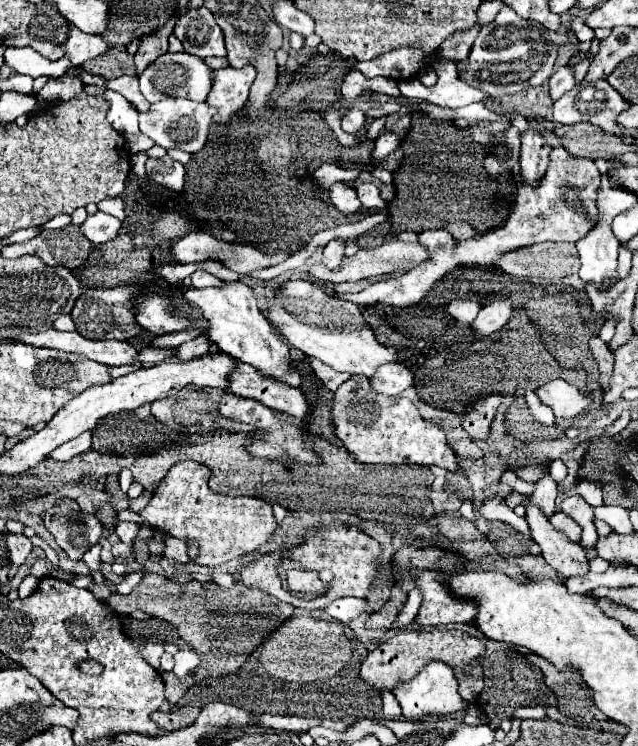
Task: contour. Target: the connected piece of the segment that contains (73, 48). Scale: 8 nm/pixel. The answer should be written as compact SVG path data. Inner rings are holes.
M69 23L67 41L63 43L63 51L65 51L65 57L69 57L73 65L83 65L85 61L101 55L107 47L109 45L101 37L87 35L79 31L73 23Z

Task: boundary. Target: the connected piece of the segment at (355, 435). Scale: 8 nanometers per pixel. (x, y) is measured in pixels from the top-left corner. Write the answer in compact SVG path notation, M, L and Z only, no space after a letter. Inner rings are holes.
M353 375L335 391L333 425L335 435L357 463L437 465L449 471L457 471L459 467L455 453L447 443L447 429L423 419L407 397L389 397L371 391L371 381L365 375Z

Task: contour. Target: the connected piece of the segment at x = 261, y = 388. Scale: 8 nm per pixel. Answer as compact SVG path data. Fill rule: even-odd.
M235 359L235 363L239 363L239 367L235 367L235 375L231 375L231 387L227 387L231 393L239 397L253 397L271 409L295 415L299 419L307 415L309 403L297 387L287 387L277 379L259 375L255 367L239 359Z

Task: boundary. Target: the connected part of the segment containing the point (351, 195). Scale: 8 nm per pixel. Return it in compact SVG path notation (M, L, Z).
M337 181L329 187L329 197L331 197L331 203L341 211L341 213L355 213L361 209L361 203L359 203L359 197L357 197L357 191L355 187L351 187L349 183L345 181Z

